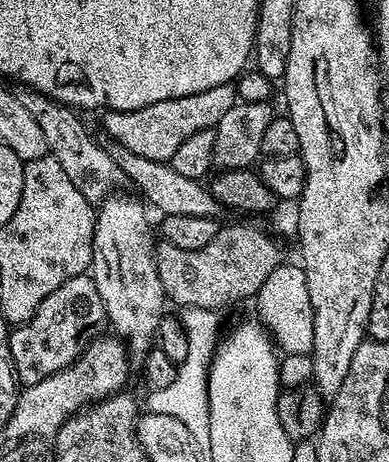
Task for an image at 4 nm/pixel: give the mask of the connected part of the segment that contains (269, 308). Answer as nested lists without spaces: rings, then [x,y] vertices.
[[[300,264],[277,265],[275,271],[271,271],[271,275],[267,275],[267,281],[263,283],[263,287],[257,293],[255,304],[257,304],[258,313],[256,316],[269,330],[269,336],[273,338],[276,348],[282,354],[312,354],[315,343],[315,323],[313,322],[311,295],[307,295],[305,270],[301,268]]]

